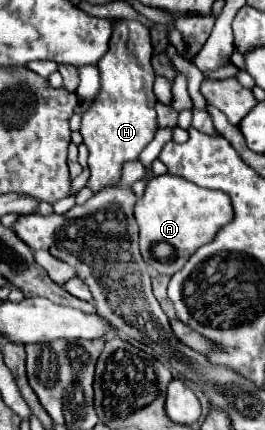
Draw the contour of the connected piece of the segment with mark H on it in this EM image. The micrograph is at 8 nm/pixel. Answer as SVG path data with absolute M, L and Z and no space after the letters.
M116 20L110 38L110 48L98 62L100 92L92 100L90 108L82 114L80 124L80 134L90 150L88 166L92 176L86 186L94 192L116 184L122 174L122 164L126 160L136 160L158 130L154 110L156 96L152 92L154 70L150 58L150 30L146 26L138 26L134 30L132 26L128 26L126 20Z

